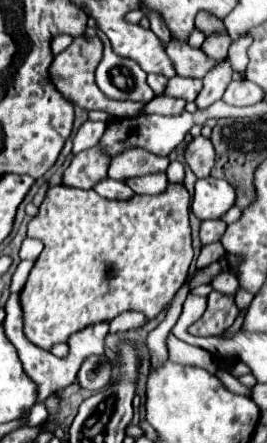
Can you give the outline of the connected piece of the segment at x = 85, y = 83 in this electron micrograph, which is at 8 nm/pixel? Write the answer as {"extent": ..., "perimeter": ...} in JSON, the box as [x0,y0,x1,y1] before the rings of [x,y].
{"extent":[49,37,147,117],"perimeter":[[[75,37],[73,43],[61,51],[59,55],[55,55],[51,67],[49,67],[49,77],[51,77],[51,83],[55,85],[55,89],[59,89],[59,93],[63,95],[65,101],[85,109],[85,111],[105,111],[109,113],[111,117],[137,117],[143,107],[147,105],[145,101],[141,103],[135,103],[135,101],[115,101],[115,99],[109,99],[105,97],[99,87],[95,85],[95,79],[93,79],[93,73],[95,73],[95,67],[99,65],[99,59],[103,57],[103,43],[99,37],[93,37],[93,39],[85,39],[85,37]]]}

